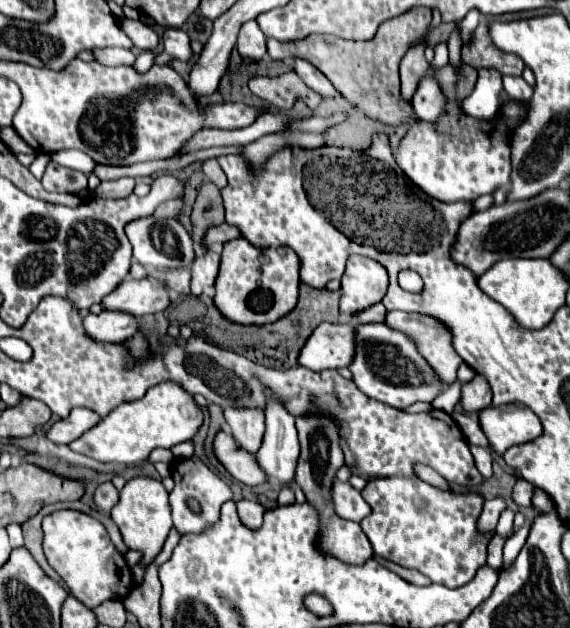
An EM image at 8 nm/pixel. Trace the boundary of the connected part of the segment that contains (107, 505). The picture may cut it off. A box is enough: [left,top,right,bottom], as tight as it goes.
[93,482,119,512]

